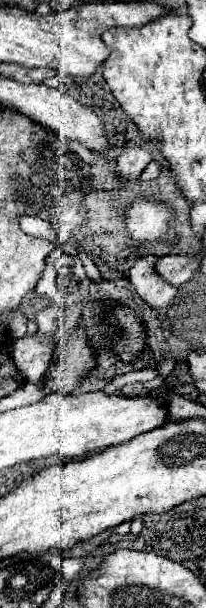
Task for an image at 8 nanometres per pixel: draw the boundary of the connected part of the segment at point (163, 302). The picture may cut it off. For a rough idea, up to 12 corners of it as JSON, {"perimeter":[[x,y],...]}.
{"perimeter":[[142,257],[128,281],[152,309],[168,309],[178,289],[154,275],[156,257]]}

